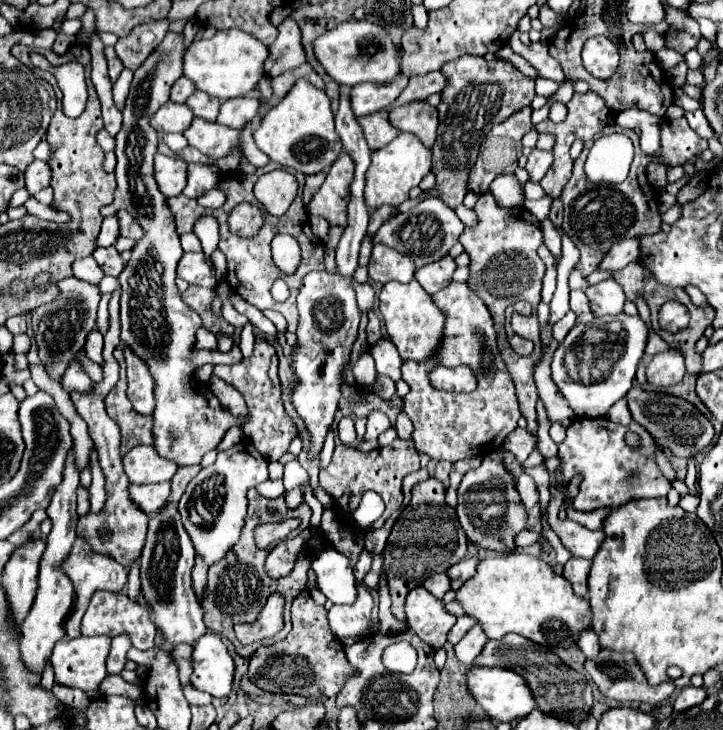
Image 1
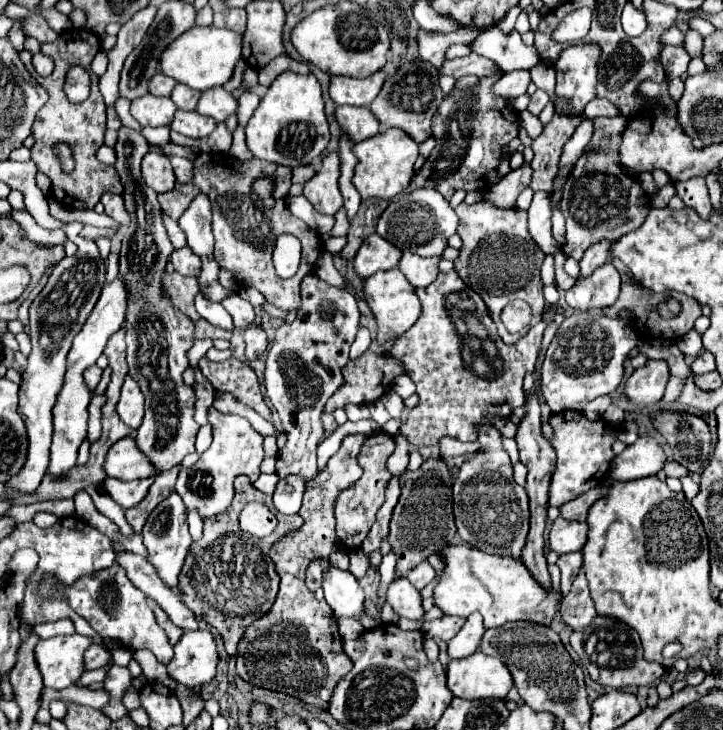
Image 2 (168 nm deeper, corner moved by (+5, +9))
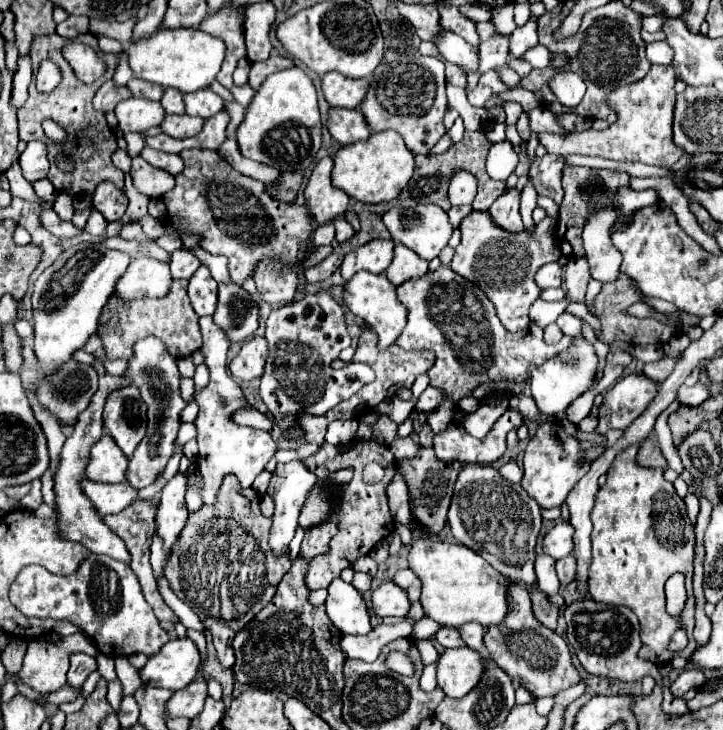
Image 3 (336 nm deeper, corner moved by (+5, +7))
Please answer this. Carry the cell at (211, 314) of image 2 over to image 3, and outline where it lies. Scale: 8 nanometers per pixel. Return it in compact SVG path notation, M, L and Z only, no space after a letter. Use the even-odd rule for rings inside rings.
M203 316L199 318L199 326L201 326L201 334L203 334L203 346L201 346L201 354L203 354L203 362L209 368L209 384L195 396L195 402L199 406L199 414L193 420L195 428L197 428L197 444L199 444L199 460L197 460L197 468L203 476L203 502L205 504L213 504L215 502L215 494L219 490L219 484L223 480L223 476L234 474L242 488L249 488L255 480L255 476L259 472L265 470L267 462L273 458L277 444L273 442L273 438L257 428L251 426L237 426L229 420L229 414L233 410L245 408L245 398L243 398L243 390L239 388L239 384L227 374L227 350L229 350L229 340L227 336L213 324L211 316Z

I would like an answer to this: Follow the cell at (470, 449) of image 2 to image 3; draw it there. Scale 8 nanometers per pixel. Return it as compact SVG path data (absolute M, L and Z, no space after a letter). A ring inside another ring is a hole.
M509 408L491 428L485 438L473 438L467 430L455 422L433 438L433 450L439 460L461 460L465 464L495 464L505 452L505 436L509 430L519 428L523 416Z

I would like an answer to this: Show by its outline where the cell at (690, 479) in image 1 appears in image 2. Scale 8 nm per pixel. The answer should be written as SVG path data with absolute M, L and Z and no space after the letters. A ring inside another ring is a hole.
M689 475L680 478L680 480L685 498L688 502L690 502L697 495L699 485L695 483Z

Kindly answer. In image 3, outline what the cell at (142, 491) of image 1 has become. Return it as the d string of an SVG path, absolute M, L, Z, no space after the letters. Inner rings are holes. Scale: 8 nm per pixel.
M81 480L81 492L95 504L95 512L99 512L101 516L117 514L137 500L137 490L131 488L127 482L95 484L91 480Z

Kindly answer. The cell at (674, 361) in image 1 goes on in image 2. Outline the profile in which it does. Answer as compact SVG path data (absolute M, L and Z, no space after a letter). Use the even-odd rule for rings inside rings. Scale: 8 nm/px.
M647 360L647 364L635 370L625 382L625 394L631 402L645 406L663 398L669 380L669 366L663 360Z

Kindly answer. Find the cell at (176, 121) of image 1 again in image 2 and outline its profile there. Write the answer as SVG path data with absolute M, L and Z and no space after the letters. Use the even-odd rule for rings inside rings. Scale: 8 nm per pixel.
M147 94L131 102L131 114L141 126L171 126L171 118L175 116L177 106L171 98L159 98Z

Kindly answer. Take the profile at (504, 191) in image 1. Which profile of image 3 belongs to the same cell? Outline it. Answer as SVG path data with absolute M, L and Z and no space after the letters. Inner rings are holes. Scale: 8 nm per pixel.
M515 188L501 194L487 212L499 228L507 232L523 232L523 222L519 216L519 192Z

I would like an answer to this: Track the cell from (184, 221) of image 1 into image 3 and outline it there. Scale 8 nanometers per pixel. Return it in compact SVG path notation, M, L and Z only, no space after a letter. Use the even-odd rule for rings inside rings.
M193 148L193 150L183 150L179 154L185 162L183 172L179 172L179 176L175 176L175 188L167 194L161 196L161 200L167 206L167 222L179 230L179 232L187 232L187 234L197 234L201 236L201 248L211 252L211 254L221 254L229 260L229 276L231 280L235 280L235 284L243 284L255 264L259 260L265 258L277 258L283 266L289 264L299 264L307 252L307 244L309 244L309 236L311 236L311 220L307 216L307 210L303 206L297 204L281 204L275 202L267 192L263 182L247 178L239 172L235 172L215 150L201 150L201 148Z

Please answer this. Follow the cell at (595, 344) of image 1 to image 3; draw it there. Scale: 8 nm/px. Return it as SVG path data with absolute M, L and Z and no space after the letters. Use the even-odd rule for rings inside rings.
M583 336L575 338L575 346L569 348L567 352L547 360L539 368L533 368L529 376L529 390L539 412L543 412L545 416L557 416L565 412L567 406L591 386L595 368L597 368L597 356L593 352L593 346Z

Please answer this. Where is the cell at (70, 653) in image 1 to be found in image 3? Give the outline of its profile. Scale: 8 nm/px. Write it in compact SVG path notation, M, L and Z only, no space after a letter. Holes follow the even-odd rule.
M77 632L77 634L71 634L67 638L63 638L59 644L51 644L51 642L45 642L43 638L37 638L37 640L31 640L29 646L27 646L27 652L25 652L25 658L23 658L23 666L21 670L15 674L15 678L19 682L23 682L25 686L41 692L41 694L49 694L49 692L55 692L59 690L61 686L65 686L65 676L67 676L67 670L69 670L69 654L73 652L85 652L89 656L97 656L99 650L95 648L93 640L89 636L85 636L83 632Z

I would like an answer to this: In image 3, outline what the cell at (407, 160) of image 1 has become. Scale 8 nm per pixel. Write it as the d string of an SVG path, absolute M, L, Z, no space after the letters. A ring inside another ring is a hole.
M395 130L371 134L367 140L347 144L335 154L333 186L347 192L353 200L365 204L379 204L397 198L413 176L413 154L403 144L403 138Z

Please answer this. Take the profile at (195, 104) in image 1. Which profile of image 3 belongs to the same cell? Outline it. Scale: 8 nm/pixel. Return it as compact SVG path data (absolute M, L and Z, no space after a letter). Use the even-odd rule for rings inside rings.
M167 88L163 98L159 100L163 110L167 114L185 114L185 104L183 104L183 94L177 92L175 88Z

